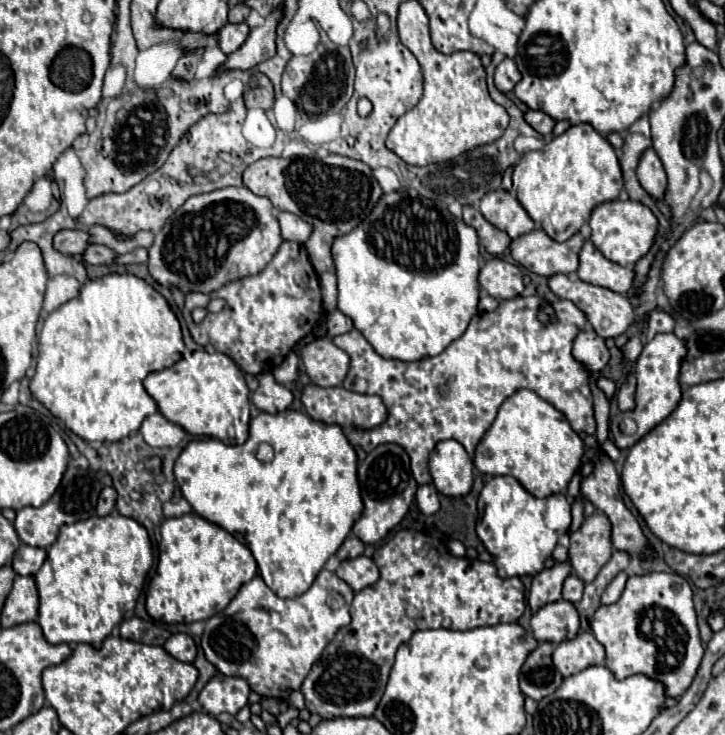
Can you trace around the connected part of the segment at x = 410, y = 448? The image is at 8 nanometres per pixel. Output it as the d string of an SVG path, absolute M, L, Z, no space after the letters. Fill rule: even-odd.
M514 297L496 311L476 313L466 333L450 343L440 355L416 363L380 357L360 331L338 335L332 341L350 355L350 369L344 389L382 397L388 417L372 429L356 429L358 445L370 453L378 443L398 443L406 447L414 479L420 485L432 483L428 475L428 455L438 441L456 439L468 455L494 421L498 407L518 389L530 389L566 415L576 433L596 433L588 371L572 357L574 337L586 329L586 317L570 301L556 301L556 323L544 325L536 315L540 297Z

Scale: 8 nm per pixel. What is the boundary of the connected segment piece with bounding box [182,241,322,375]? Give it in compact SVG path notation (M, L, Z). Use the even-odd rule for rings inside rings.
M282 241L274 259L258 275L232 281L210 295L186 295L182 317L198 345L212 345L216 351L234 359L242 371L250 375L268 373L282 363L304 335L312 333L320 325L322 295L318 275L302 243ZM212 297L224 299L224 307L218 313L208 313L200 325L192 325L190 313L196 307L206 307Z

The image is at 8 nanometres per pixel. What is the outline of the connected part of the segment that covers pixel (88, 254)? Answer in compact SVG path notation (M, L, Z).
M88 245L86 251L82 253L84 261L90 265L110 265L116 257L116 253L112 253L108 247L104 245Z

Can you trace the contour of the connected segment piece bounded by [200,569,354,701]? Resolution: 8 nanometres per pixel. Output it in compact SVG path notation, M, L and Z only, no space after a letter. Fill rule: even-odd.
M322 569L312 587L296 599L278 597L264 579L256 575L240 587L238 595L222 613L206 619L200 645L206 659L220 673L246 679L250 689L262 697L286 701L292 691L300 689L310 667L334 639L336 631L350 623L348 609L352 597L352 587L326 569Z

